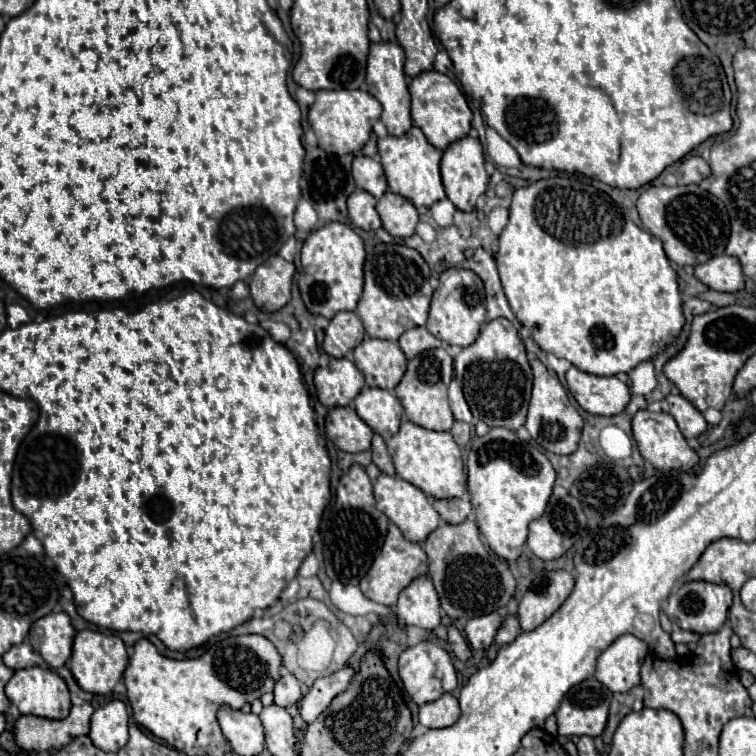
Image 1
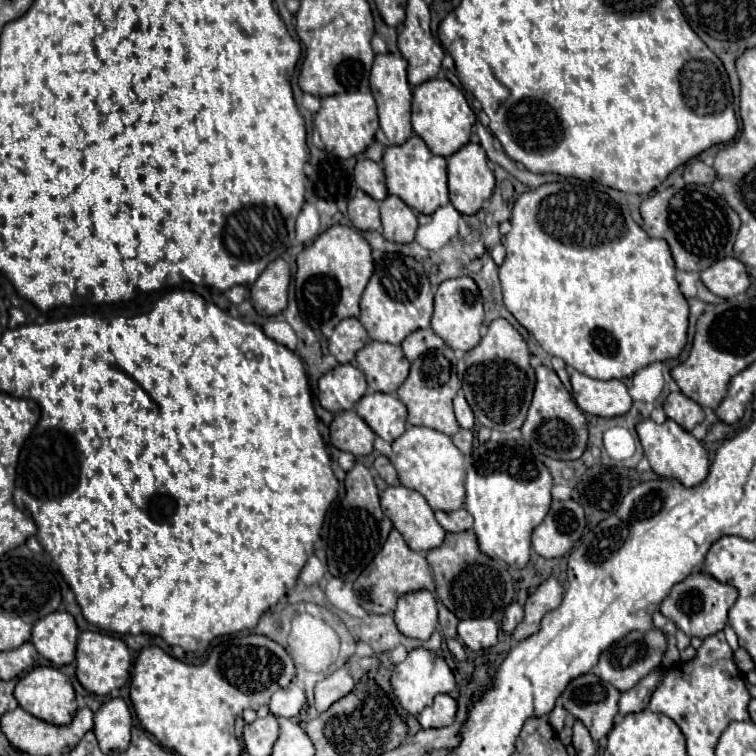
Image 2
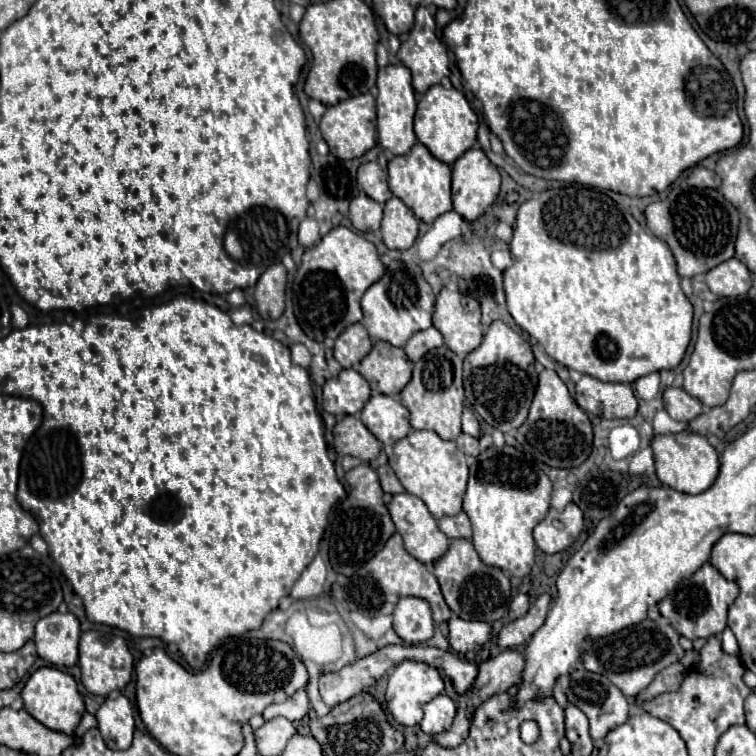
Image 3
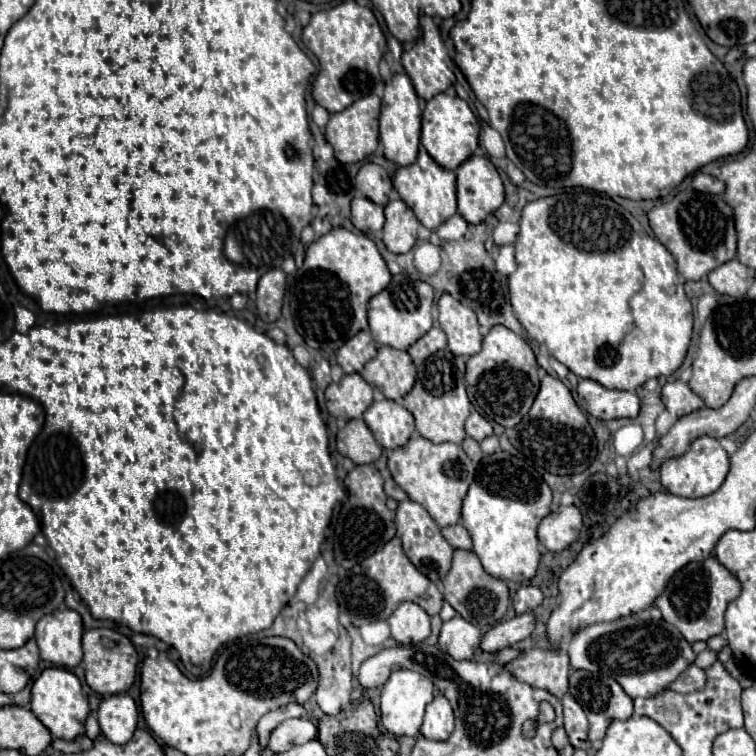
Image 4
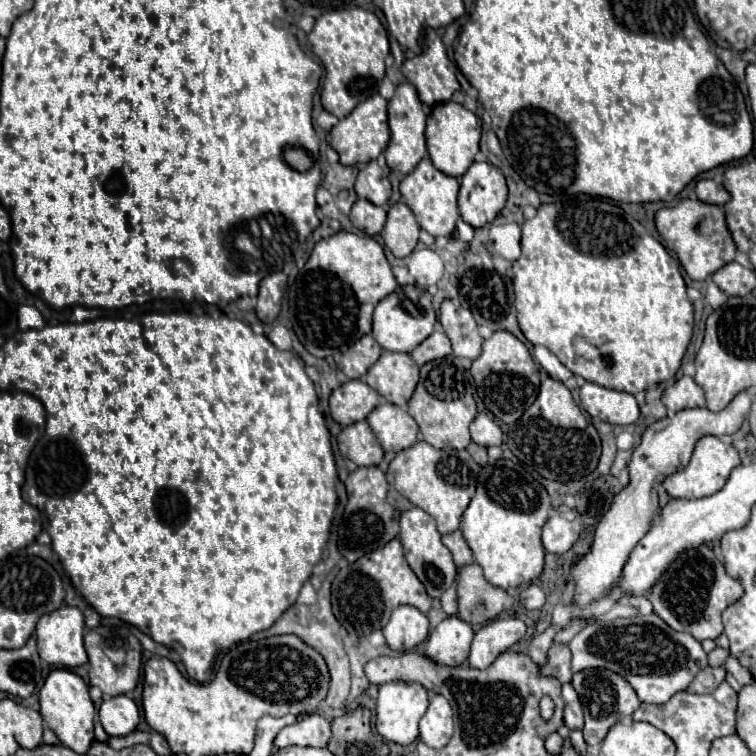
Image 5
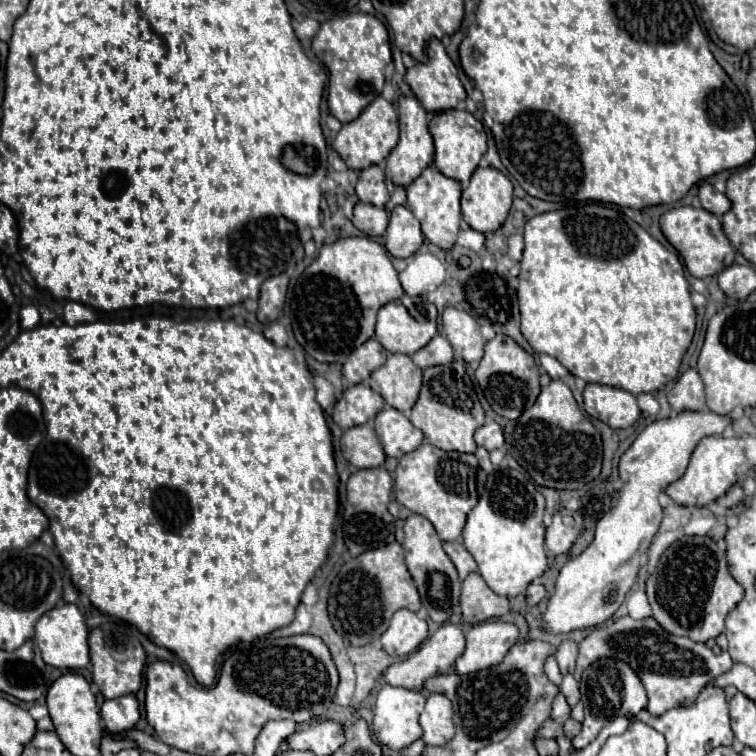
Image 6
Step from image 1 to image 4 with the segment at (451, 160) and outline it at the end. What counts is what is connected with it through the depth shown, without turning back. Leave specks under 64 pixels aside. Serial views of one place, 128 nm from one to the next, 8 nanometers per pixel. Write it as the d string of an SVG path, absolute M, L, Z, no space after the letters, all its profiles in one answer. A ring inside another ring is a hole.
M472 154L456 168L456 196L458 214L470 224L480 224L488 214L498 210L498 206L504 202L504 186L498 170L486 156Z

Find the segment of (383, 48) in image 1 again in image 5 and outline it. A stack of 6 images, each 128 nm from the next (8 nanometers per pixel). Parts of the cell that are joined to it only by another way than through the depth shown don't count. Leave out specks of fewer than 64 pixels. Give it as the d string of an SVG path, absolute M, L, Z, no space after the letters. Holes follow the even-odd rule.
M410 82L398 84L394 96L388 100L388 126L390 126L390 140L384 150L386 164L394 172L408 174L426 156L426 140L424 140L426 114L422 112L422 102L416 94L416 88Z

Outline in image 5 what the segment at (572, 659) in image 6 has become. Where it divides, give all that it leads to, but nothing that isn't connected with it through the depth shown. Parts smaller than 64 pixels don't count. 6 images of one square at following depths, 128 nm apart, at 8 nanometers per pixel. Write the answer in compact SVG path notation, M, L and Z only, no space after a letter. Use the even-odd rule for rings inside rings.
M552 644L546 656L546 664L538 666L542 676L554 676L560 680L560 684L568 684L572 680L570 672L570 660L572 654L568 652L566 644Z

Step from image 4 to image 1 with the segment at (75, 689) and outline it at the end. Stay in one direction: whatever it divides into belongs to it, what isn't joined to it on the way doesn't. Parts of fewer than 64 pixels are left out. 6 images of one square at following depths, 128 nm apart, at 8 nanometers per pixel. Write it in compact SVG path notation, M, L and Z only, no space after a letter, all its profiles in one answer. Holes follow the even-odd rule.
M32 666L32 668L22 668L14 670L12 678L6 682L6 696L8 700L20 710L20 714L28 716L42 716L42 718L64 718L70 712L70 694L66 688L66 682L54 674L50 668L42 666Z

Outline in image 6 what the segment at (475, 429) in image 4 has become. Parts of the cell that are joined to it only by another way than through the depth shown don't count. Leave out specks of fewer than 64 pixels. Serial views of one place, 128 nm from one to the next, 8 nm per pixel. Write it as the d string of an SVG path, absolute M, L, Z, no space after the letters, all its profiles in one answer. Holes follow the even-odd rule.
M488 422L474 432L474 440L478 446L484 446L488 452L504 446L504 432L498 422Z

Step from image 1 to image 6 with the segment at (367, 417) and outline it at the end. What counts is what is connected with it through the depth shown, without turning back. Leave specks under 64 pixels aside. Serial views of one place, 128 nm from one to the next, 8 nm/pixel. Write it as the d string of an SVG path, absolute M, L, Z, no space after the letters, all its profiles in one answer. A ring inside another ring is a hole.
M386 406L376 414L374 428L386 456L392 458L400 458L416 450L424 442L422 432L400 410L392 406Z

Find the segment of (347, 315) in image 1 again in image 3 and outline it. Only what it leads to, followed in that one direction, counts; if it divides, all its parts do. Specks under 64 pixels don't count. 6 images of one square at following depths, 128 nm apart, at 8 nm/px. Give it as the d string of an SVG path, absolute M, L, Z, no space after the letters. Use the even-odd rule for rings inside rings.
M362 324L348 326L334 344L334 358L342 368L358 368L360 360L370 352L372 342Z

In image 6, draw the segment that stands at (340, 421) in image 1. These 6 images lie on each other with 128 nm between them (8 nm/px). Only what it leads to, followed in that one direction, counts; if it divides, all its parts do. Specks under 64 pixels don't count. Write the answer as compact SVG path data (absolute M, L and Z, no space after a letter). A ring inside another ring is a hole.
M372 422L346 430L340 438L340 448L344 458L356 468L378 468L386 460Z

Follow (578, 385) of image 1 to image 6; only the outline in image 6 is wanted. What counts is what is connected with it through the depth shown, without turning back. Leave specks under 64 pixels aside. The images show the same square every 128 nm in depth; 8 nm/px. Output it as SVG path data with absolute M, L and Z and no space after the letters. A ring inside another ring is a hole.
M586 384L584 410L610 428L630 428L640 416L634 394L604 384Z

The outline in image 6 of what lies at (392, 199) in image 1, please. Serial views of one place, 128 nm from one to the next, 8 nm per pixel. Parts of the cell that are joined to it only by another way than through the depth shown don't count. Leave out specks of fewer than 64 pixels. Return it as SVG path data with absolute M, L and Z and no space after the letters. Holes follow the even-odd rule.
M396 206L390 212L390 222L386 230L386 250L396 258L412 256L424 242L420 232L420 222L406 206Z

